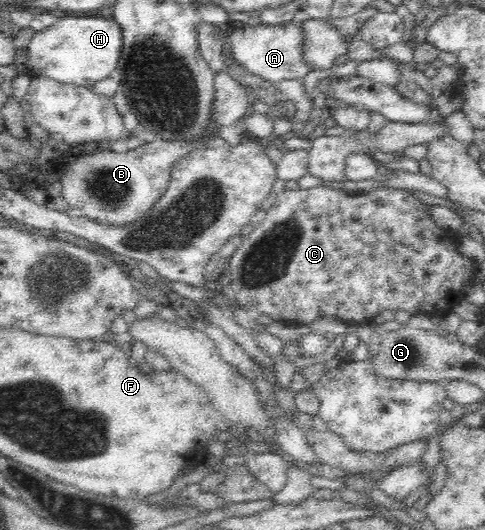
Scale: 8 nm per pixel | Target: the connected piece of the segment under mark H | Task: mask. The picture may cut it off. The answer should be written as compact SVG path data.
M60 18L49 28L35 32L27 48L30 76L46 76L73 86L93 86L117 68L123 46L121 26L113 18Z

